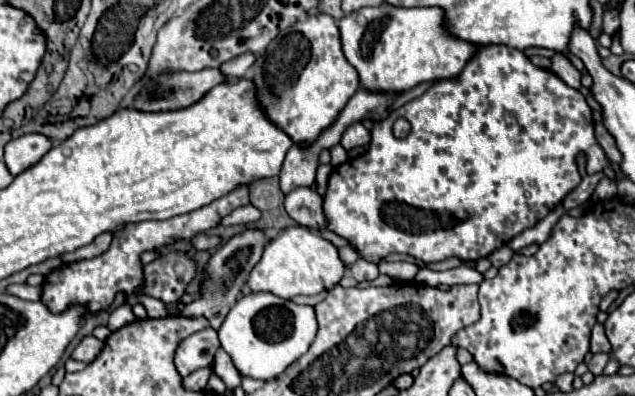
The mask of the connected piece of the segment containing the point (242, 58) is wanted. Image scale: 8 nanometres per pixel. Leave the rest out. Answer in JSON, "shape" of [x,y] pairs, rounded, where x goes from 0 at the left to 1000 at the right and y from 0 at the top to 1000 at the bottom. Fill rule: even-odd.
{"shape":[[[389,134],[389,139],[376,139],[376,144],[364,149],[361,159],[351,159],[345,174],[348,174],[348,184],[357,189],[357,194],[383,194],[398,154],[402,154],[402,139]]]}

